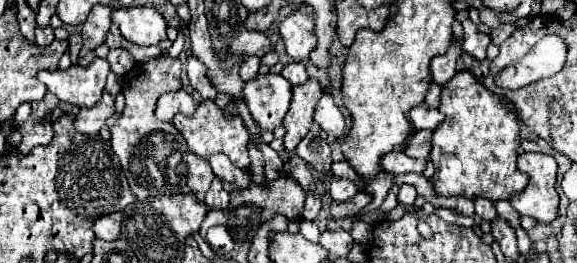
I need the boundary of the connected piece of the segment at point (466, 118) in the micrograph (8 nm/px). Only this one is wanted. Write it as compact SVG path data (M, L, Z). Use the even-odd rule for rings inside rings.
M464 70L464 72L458 72L448 84L444 84L440 112L446 114L446 120L434 130L432 152L430 152L430 160L436 166L436 174L432 180L436 194L466 196L470 200L488 198L496 202L496 200L510 200L512 196L524 192L528 184L528 176L524 176L516 168L516 158L518 158L516 150L520 146L518 116L514 112L514 106L506 98L488 92L482 82L478 82L470 72Z

